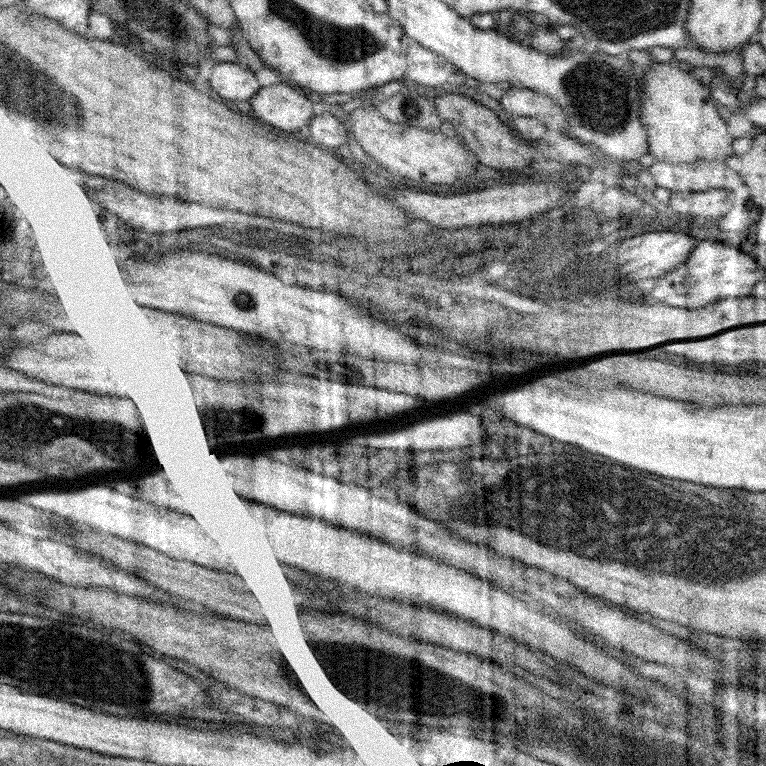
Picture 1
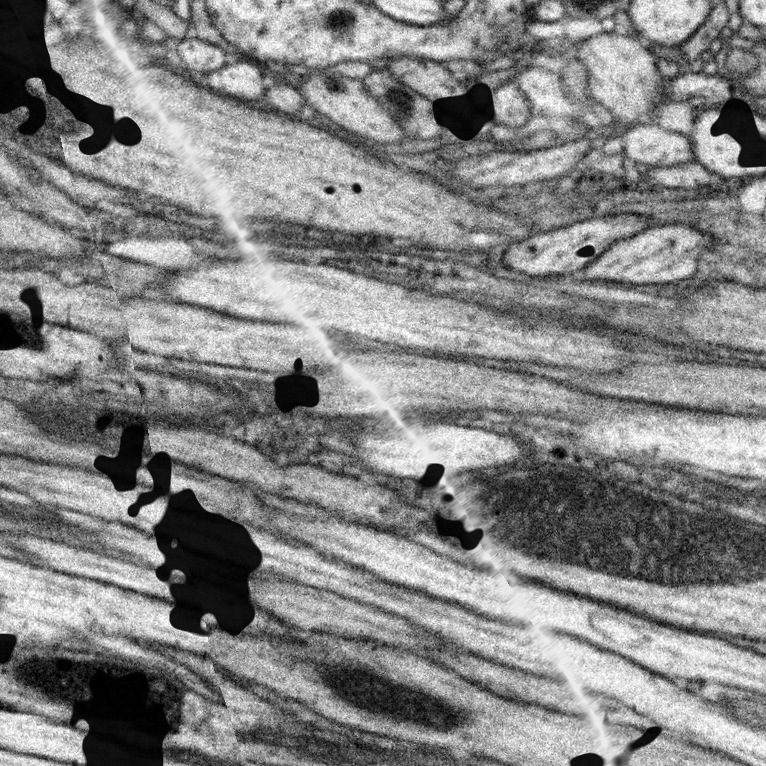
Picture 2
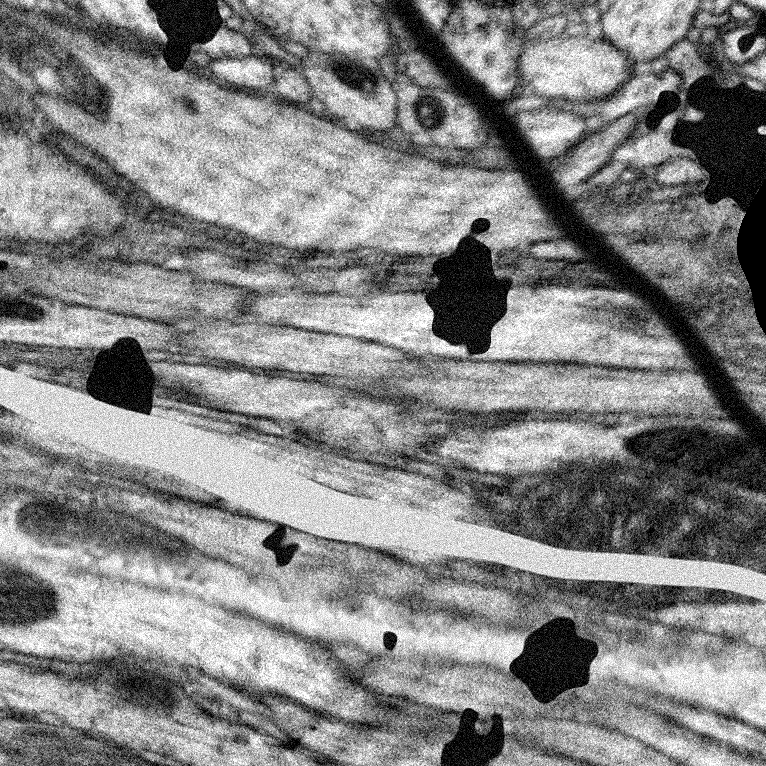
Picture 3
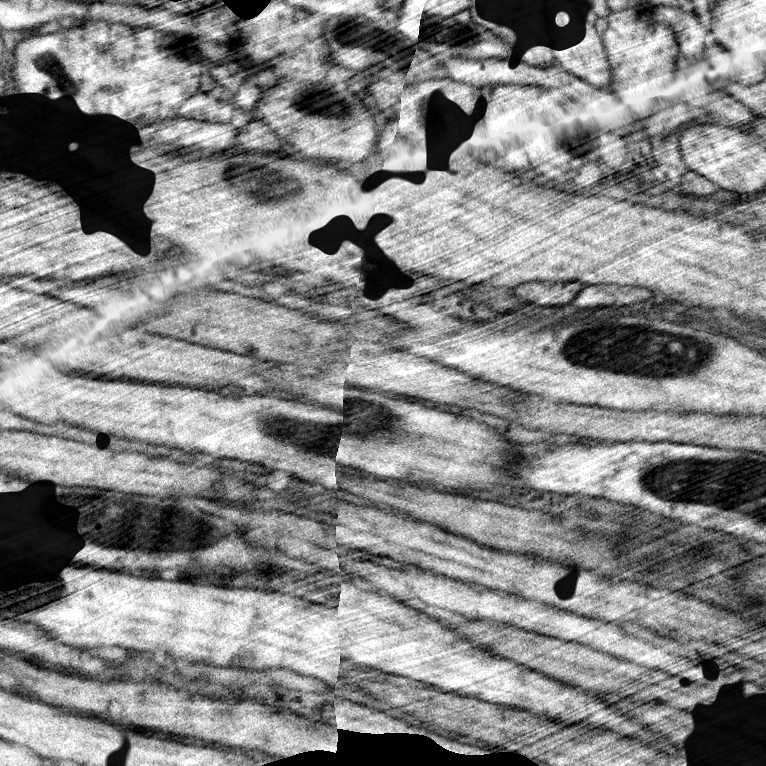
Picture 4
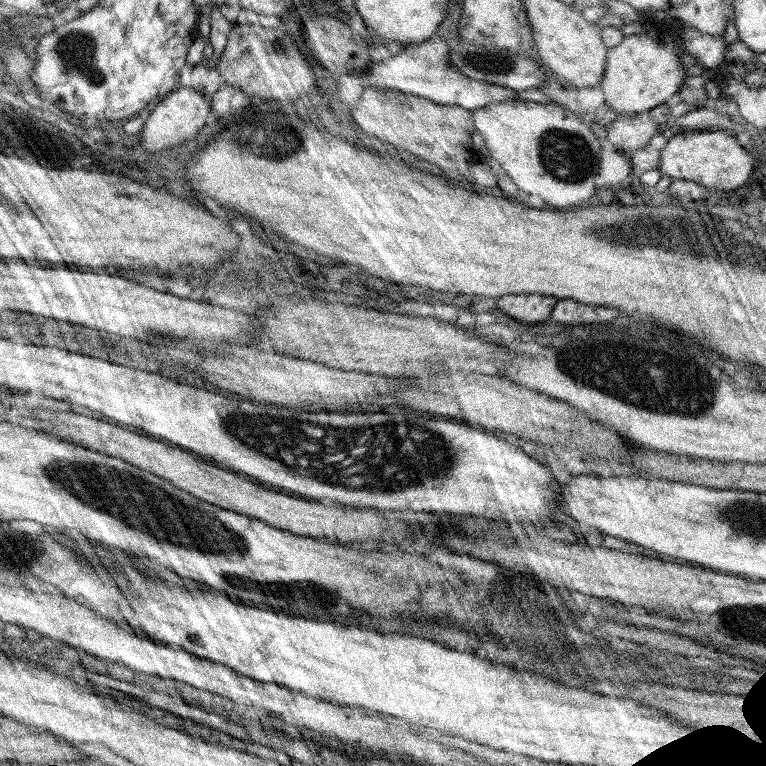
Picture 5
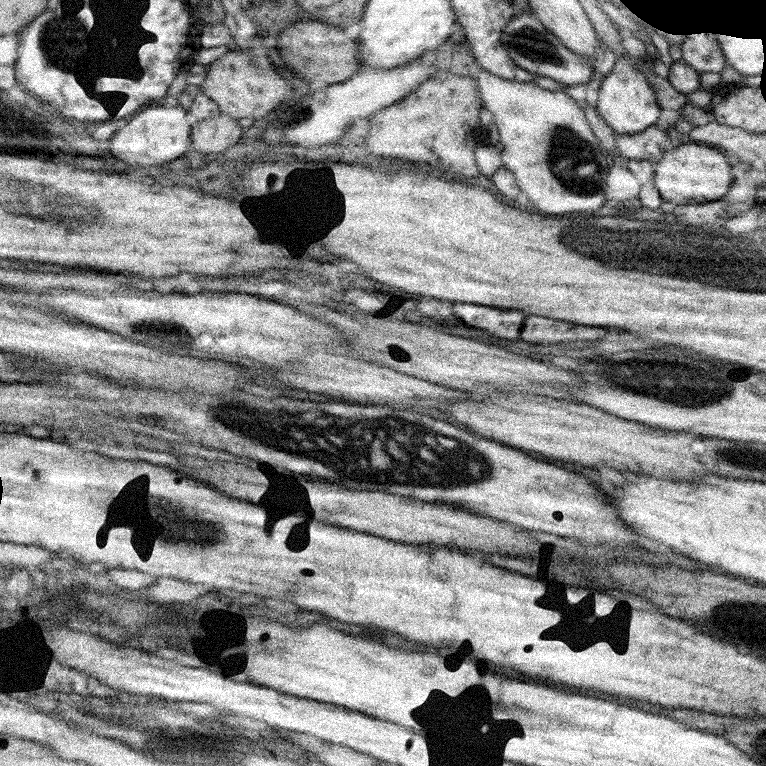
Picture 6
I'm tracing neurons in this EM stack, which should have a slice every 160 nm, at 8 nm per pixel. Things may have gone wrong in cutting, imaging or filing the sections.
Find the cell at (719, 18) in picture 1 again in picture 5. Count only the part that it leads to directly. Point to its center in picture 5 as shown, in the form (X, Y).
(641, 75)

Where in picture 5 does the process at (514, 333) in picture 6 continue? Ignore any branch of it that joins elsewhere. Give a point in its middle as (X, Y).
(528, 309)

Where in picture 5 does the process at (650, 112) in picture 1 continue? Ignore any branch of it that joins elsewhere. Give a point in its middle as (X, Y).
(570, 48)

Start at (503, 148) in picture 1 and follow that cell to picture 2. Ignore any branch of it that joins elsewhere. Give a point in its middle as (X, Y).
(427, 78)

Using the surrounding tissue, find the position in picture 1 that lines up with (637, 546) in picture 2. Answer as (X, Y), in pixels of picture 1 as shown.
(662, 550)

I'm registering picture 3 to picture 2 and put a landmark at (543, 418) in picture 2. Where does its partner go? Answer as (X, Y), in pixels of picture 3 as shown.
(573, 401)

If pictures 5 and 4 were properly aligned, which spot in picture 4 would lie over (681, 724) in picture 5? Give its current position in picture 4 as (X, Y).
(672, 714)

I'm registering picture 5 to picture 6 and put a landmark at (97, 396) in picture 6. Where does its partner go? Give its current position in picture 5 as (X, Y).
(94, 389)

